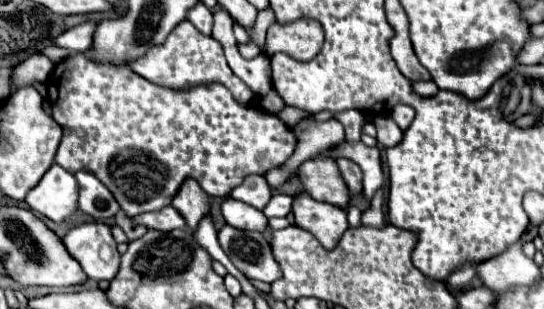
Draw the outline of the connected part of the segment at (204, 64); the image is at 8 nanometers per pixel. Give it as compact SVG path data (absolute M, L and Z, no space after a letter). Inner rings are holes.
M183 20L181 24L177 24L161 46L155 46L155 50L149 50L147 56L131 62L129 66L139 76L169 90L189 90L201 84L219 82L225 88L229 88L229 92L241 104L248 105L254 97L253 92L229 70L229 64L223 54L223 46L213 36L201 34L189 20Z

